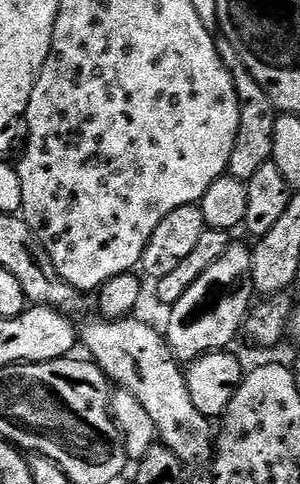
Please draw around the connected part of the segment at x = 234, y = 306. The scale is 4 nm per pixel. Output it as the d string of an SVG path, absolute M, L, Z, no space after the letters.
M232 243L173 306L171 322L164 330L166 342L179 362L189 363L205 353L216 353L230 347L243 332L247 316L255 300L252 279L251 246Z

